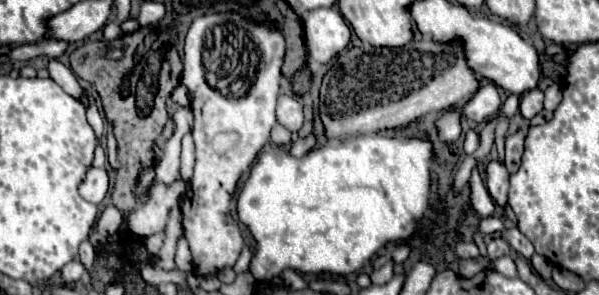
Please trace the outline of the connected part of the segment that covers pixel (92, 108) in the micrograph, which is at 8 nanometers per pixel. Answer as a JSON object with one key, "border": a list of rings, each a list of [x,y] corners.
{"border":[[[91,98],[91,104],[89,104],[89,108],[87,108],[87,120],[89,120],[89,126],[93,128],[95,136],[101,138],[101,134],[103,134],[103,114],[101,114],[101,110],[97,108],[97,104],[95,104],[93,98]]]}

